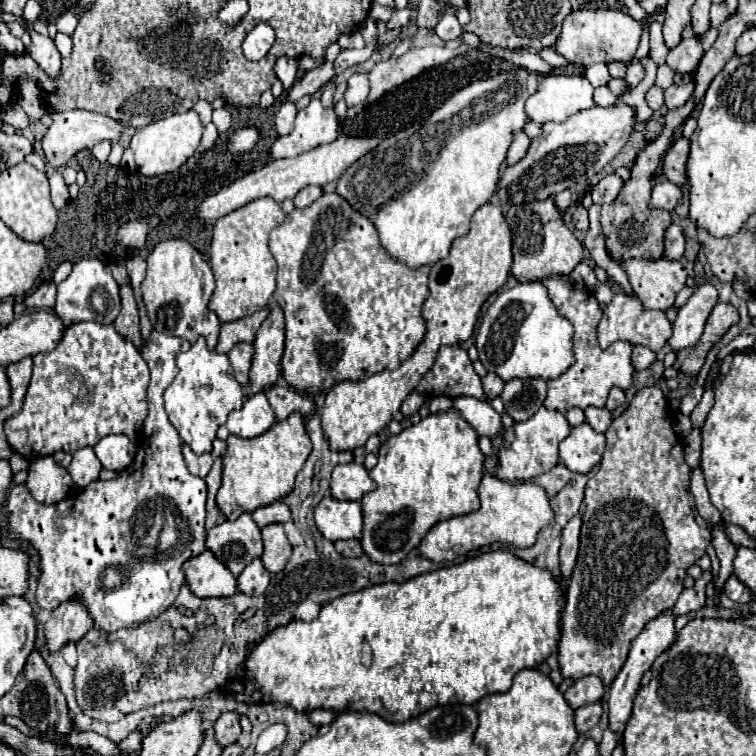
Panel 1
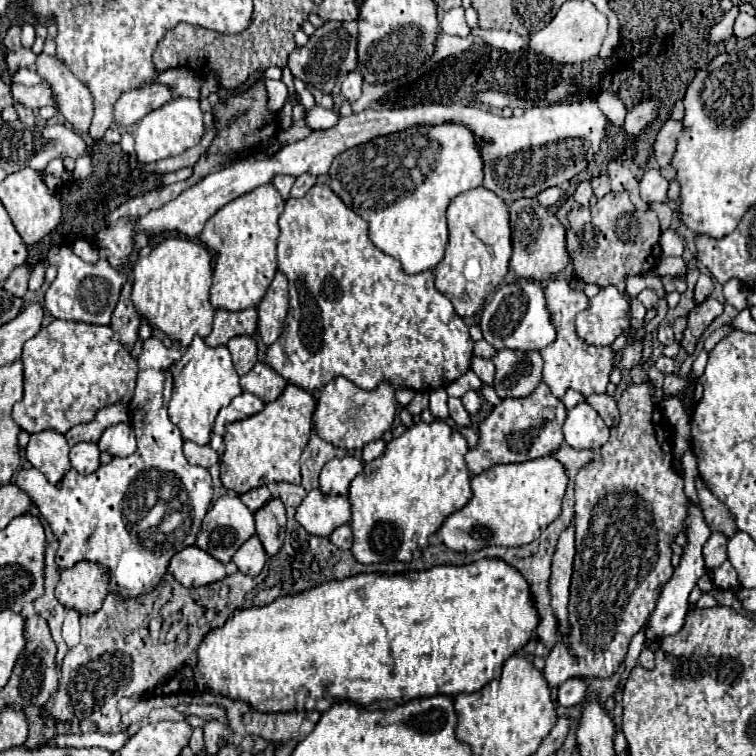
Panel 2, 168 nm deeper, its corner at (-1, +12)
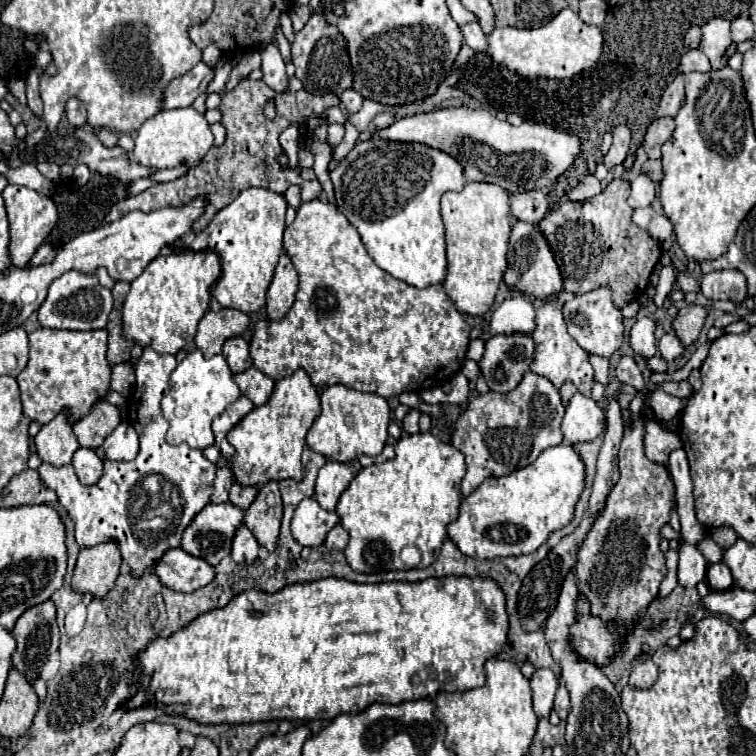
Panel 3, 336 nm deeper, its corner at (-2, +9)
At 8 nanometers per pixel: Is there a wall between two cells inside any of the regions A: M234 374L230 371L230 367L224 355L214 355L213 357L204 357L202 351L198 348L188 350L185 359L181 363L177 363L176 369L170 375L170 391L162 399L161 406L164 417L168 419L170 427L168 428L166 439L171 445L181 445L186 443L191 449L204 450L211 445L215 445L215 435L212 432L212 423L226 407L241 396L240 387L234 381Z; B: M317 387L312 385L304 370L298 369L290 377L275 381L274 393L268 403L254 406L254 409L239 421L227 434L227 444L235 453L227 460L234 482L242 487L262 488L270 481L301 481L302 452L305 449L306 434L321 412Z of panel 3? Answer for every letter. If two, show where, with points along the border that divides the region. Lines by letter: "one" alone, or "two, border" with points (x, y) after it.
A: one
B: one

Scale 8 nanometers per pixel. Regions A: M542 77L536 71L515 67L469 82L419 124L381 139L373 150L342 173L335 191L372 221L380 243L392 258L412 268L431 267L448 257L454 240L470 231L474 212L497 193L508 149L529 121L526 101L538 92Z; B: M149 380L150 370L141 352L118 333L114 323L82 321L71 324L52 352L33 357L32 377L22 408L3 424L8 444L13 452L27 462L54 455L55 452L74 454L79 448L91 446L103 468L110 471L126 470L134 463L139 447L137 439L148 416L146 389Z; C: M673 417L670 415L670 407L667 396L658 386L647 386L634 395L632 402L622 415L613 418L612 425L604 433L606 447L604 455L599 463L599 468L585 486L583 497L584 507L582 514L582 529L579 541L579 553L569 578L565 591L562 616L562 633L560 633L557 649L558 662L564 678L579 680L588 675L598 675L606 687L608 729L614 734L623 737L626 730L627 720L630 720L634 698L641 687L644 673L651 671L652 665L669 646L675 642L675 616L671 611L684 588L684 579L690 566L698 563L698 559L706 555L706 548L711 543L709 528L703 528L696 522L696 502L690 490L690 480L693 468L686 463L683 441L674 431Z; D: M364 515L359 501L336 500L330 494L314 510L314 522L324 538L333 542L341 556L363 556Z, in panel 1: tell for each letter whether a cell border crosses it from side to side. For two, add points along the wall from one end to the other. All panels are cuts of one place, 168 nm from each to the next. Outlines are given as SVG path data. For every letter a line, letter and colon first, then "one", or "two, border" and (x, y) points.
A: one
B: two, border (136, 441), (124, 433), (110, 433), (101, 437), (92, 446)
C: two, border (670, 610), (668, 609), (660, 613), (645, 624), (631, 642), (625, 661), (606, 688)
D: two, border (360, 539), (337, 539), (333, 542)

